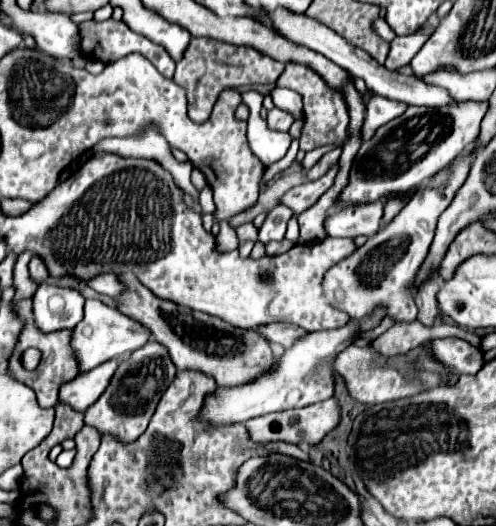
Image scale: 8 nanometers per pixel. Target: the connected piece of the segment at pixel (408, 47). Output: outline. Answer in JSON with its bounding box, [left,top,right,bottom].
[386,26,434,70]

